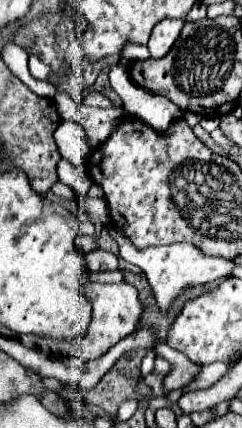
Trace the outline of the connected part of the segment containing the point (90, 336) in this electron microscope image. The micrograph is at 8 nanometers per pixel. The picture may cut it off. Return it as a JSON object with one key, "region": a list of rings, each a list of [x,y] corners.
{"region":[[[84,283],[82,293],[92,303],[92,321],[82,337],[76,339],[50,339],[42,335],[16,335],[16,341],[22,343],[28,349],[36,349],[46,353],[48,357],[82,357],[84,361],[92,361],[102,357],[110,347],[114,347],[120,339],[130,335],[136,325],[140,323],[142,315],[142,303],[138,299],[138,291],[128,283],[116,283],[116,285],[102,285],[102,283]]]}

